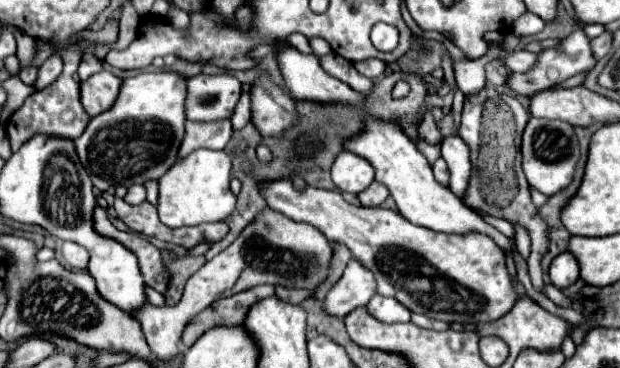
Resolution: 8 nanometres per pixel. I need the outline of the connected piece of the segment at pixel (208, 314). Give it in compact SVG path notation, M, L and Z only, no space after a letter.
M255 290L241 292L231 298L221 298L213 302L209 308L199 312L195 318L189 320L189 324L183 330L181 342L185 348L191 348L191 344L197 342L199 336L203 336L209 328L219 324L241 324L249 312L249 308L261 298L257 298Z

